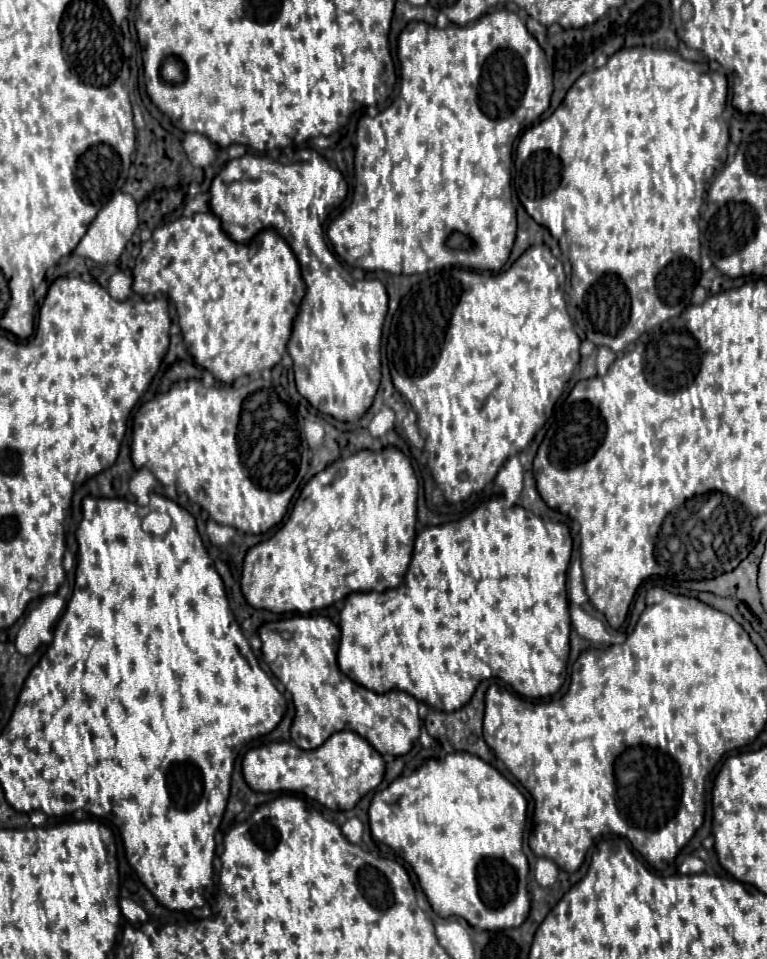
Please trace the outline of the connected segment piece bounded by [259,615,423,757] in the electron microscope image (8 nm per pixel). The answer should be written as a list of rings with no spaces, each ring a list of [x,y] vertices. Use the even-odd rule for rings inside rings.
[[[297,615],[291,619],[281,619],[275,623],[265,623],[259,629],[259,637],[263,641],[263,659],[273,671],[273,675],[285,685],[285,689],[293,697],[295,705],[295,721],[291,725],[291,741],[299,749],[317,749],[317,745],[323,745],[333,733],[337,731],[355,731],[361,737],[365,737],[381,755],[393,755],[401,757],[407,755],[413,749],[413,743],[421,735],[421,717],[419,717],[419,705],[417,701],[403,693],[403,691],[389,691],[389,693],[373,693],[349,677],[345,677],[339,671],[337,665],[337,649],[339,649],[339,627],[321,615]]]

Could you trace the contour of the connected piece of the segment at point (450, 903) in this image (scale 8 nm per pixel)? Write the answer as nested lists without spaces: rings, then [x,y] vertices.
[[[449,753],[443,761],[441,759],[429,759],[423,767],[419,767],[413,775],[409,777],[399,777],[395,779],[387,789],[377,791],[371,807],[369,807],[369,829],[371,837],[389,845],[393,851],[397,851],[415,871],[421,889],[425,891],[433,911],[439,917],[461,917],[465,919],[471,927],[481,929],[481,931],[499,931],[499,929],[517,929],[523,925],[523,921],[529,917],[531,911],[531,897],[529,897],[529,863],[523,853],[523,829],[527,821],[527,799],[521,795],[521,791],[507,781],[497,769],[487,765],[483,759],[471,755],[471,753]]]

